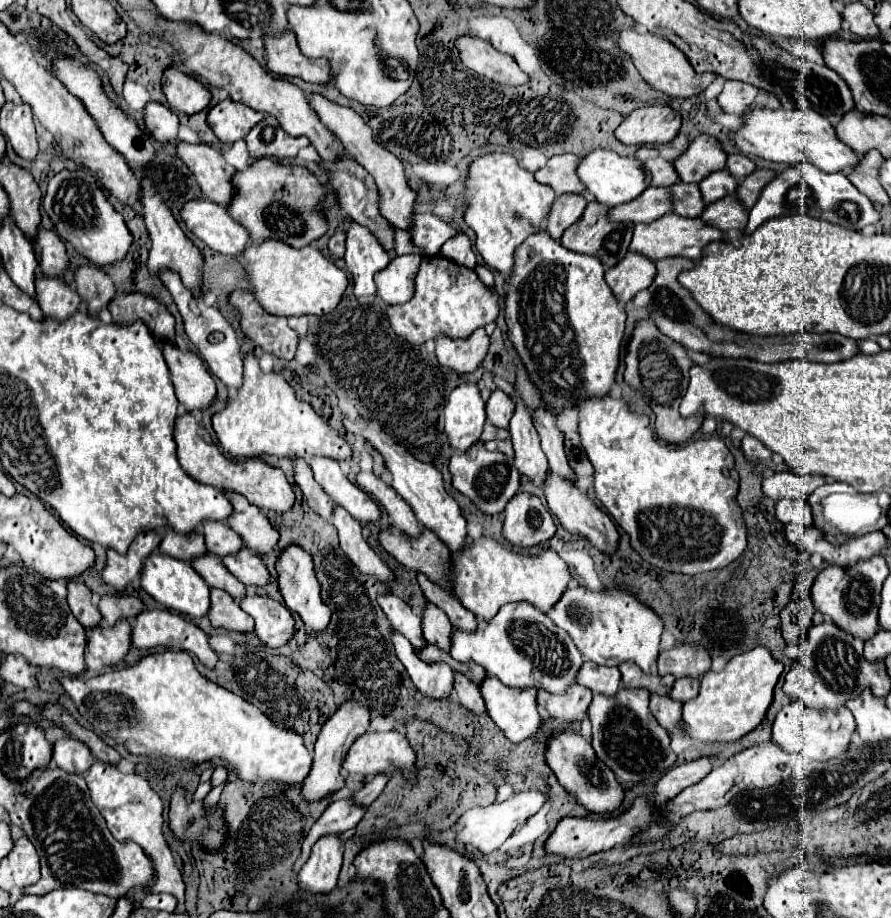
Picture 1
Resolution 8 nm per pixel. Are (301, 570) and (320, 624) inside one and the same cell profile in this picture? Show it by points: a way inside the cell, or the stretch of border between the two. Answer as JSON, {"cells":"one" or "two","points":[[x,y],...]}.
{"cells":"one","points":[[318,619]]}

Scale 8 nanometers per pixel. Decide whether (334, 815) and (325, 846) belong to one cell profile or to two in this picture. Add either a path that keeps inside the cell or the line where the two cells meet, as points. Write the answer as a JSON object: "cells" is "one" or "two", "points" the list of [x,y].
{"cells":"two","points":[[298,873],[301,871],[303,864],[309,859],[313,844],[321,836],[332,833],[340,834]]}

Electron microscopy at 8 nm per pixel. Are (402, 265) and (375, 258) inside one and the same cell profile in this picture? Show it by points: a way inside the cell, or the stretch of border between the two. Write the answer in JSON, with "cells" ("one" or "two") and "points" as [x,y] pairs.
{"cells":"two","points":[[376,294],[377,285],[374,281],[374,275],[377,272],[383,270],[383,268],[386,268],[391,263],[392,256]]}

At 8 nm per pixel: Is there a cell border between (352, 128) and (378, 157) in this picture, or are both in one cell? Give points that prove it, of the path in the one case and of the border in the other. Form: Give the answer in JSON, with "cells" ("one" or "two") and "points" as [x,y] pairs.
{"cells":"one","points":[[360,146]]}

